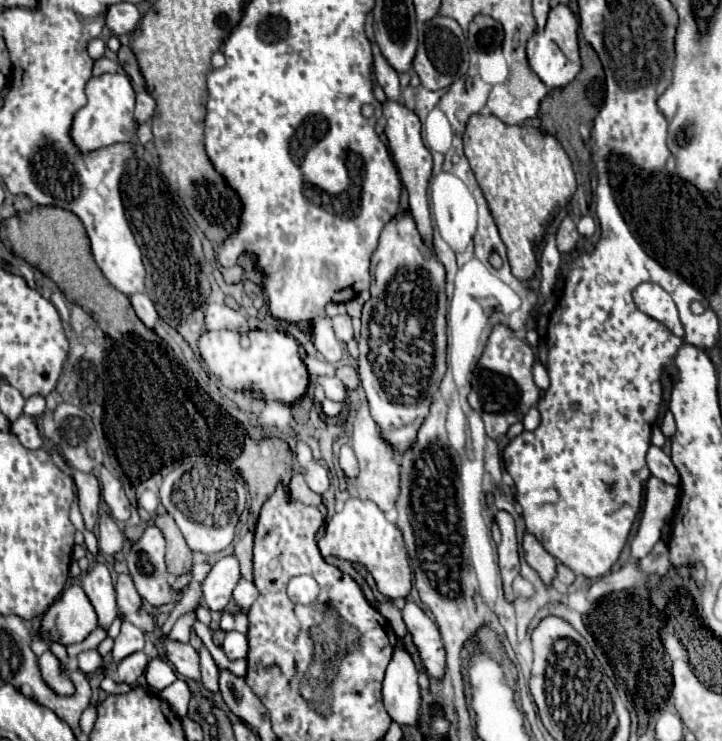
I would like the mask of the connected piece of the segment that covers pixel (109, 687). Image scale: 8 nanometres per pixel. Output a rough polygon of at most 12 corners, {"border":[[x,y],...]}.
{"border":[[104,676],[100,686],[108,694],[124,694],[128,684],[116,684],[110,676]]}

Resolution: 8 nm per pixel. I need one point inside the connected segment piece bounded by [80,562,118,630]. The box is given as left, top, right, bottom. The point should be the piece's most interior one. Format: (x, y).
(97, 584)

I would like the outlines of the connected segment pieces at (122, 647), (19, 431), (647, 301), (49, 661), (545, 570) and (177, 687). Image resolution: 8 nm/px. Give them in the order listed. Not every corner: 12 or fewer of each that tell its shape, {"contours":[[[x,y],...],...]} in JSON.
{"contours":[[[124,622],[112,648],[114,662],[144,648],[144,632]],[[22,414],[10,430],[26,448],[40,448],[36,420]],[[634,290],[644,314],[684,336],[678,308],[666,290]],[[52,652],[38,660],[42,678],[58,694],[72,694],[72,682]],[[524,534],[526,562],[546,584],[556,576],[556,560],[534,534]],[[178,680],[160,696],[176,714],[188,710],[188,684]]]}

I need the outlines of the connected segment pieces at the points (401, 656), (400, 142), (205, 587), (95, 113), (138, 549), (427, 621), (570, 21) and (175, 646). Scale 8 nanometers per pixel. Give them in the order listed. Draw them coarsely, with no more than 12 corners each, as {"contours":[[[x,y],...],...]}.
{"contours":[[[394,650],[382,698],[394,722],[420,716],[418,668]],[[386,100],[386,138],[410,214],[432,246],[428,180],[432,154],[420,120]],[[236,556],[220,558],[202,582],[210,610],[224,610],[240,580]],[[126,74],[92,76],[72,120],[82,152],[130,142],[134,90]],[[148,526],[124,558],[148,604],[172,600],[164,536]],[[414,602],[402,618],[420,652],[426,674],[442,678],[444,656],[440,632]],[[566,4],[550,10],[528,40],[532,70],[548,88],[580,72],[578,20]],[[164,638],[164,658],[174,670],[200,680],[198,652]]]}

